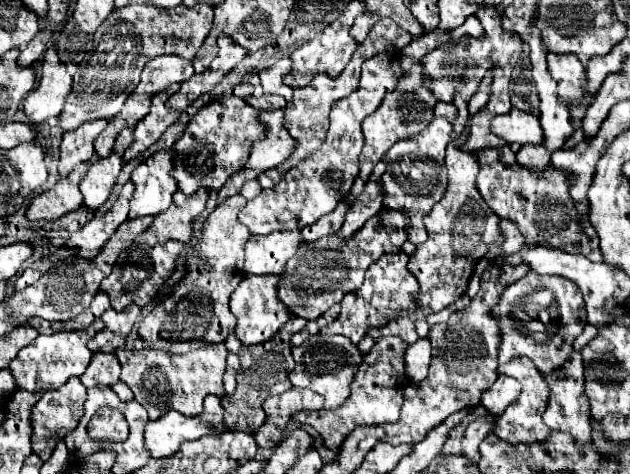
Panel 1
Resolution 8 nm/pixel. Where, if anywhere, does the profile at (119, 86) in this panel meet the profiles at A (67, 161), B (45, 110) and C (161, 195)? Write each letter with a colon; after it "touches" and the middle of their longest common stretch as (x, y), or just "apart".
A: touches (83, 123)
B: touches (66, 96)
C: apart

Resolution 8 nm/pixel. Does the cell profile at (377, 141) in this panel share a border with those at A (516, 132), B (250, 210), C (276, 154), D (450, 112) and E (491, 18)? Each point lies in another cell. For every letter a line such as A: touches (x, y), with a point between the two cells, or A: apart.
A: apart
B: touches (362, 130)
C: apart
D: touches (434, 109)
E: touches (425, 85)

